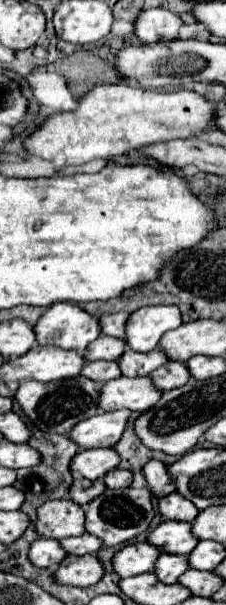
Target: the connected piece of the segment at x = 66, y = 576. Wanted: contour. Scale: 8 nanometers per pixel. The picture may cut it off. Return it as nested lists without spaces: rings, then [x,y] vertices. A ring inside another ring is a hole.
[[[68,555],[54,571],[56,581],[74,587],[92,587],[104,577],[104,565],[96,555]]]

